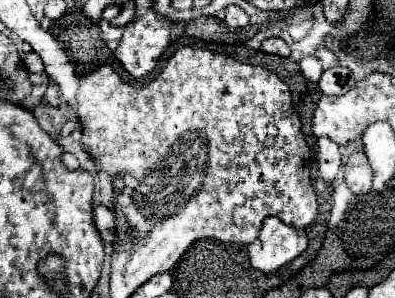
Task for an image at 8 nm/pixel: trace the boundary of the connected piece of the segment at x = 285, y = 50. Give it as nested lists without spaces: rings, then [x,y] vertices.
[[[266,38],[262,42],[262,50],[266,54],[278,54],[278,56],[290,56],[290,48],[282,38]]]

